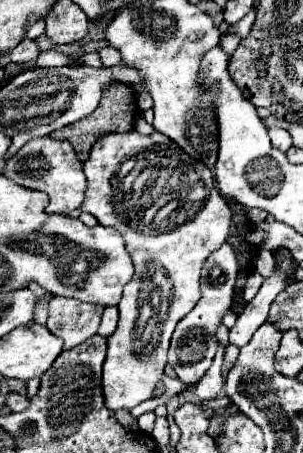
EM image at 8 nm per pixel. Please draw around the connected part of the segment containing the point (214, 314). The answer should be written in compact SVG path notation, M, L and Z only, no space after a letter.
M224 243L218 251L214 251L202 267L202 297L200 297L200 305L202 307L194 307L176 327L172 341L170 341L170 349L168 349L168 365L172 365L172 369L176 371L178 379L186 385L194 385L210 367L210 361L216 353L216 327L222 319L222 315L230 309L232 305L232 295L234 295L234 283L236 283L236 275L238 275L238 263L234 257L234 251L228 243Z

